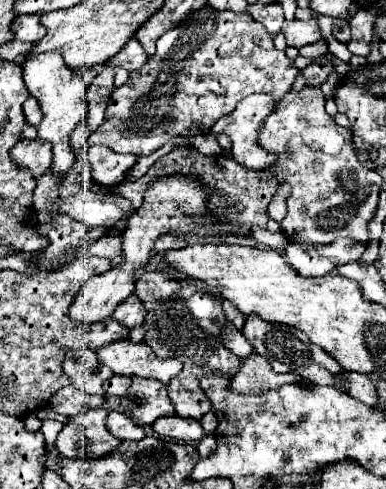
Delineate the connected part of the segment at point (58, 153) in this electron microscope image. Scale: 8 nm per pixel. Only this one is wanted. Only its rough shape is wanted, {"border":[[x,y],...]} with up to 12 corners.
{"border":[[37,54],[23,80],[39,100],[39,142],[57,180],[71,170],[69,138],[87,118],[83,80],[61,54]]}

